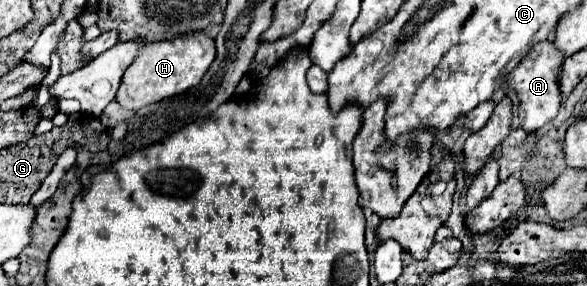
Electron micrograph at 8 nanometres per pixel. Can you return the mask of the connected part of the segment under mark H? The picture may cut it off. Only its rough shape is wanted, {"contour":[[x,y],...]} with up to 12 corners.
{"contour":[[203,30],[147,44],[117,102],[139,110],[199,84],[215,60]]}

